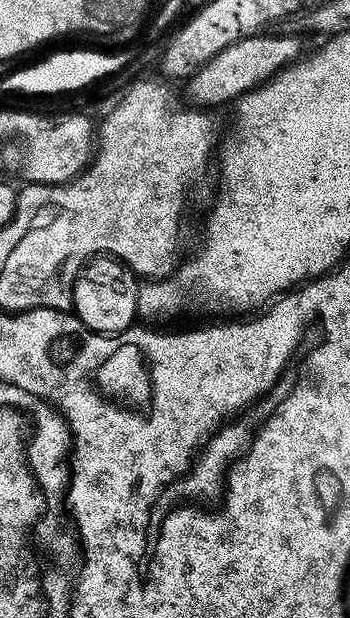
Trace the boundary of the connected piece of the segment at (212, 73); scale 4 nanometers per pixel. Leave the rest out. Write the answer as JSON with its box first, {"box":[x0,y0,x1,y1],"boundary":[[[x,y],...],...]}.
{"box":[188,32,303,108],"boundary":[[[259,32],[251,38],[242,38],[236,44],[228,44],[224,52],[216,52],[208,64],[204,64],[188,79],[193,101],[202,108],[215,108],[221,102],[233,103],[249,90],[255,90],[269,78],[273,78],[285,66],[290,66],[303,57],[302,42],[290,34]]]}

